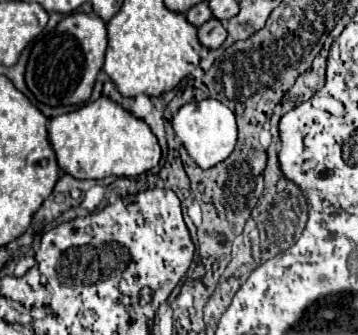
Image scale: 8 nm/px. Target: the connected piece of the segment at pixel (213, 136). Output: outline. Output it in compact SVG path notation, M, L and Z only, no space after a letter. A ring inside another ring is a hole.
M214 99L184 105L174 115L172 127L174 127L174 133L182 139L190 157L202 169L210 169L210 167L222 163L226 157L230 157L230 153L236 147L236 119L234 119L234 113L226 105L222 105L220 101L214 101Z

